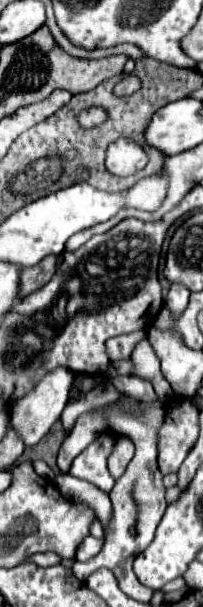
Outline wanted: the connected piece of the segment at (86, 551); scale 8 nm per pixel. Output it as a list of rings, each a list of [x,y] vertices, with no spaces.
[[[86,537],[86,539],[82,541],[82,545],[78,547],[78,553],[76,553],[76,561],[88,561],[88,559],[96,557],[100,549],[102,549],[102,539]]]

